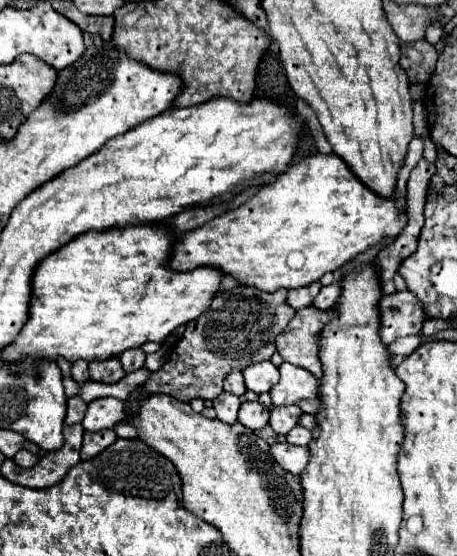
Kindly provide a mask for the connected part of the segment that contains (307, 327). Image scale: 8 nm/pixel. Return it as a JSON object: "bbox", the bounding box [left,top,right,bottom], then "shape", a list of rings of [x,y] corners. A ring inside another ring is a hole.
{"bbox":[277,306,335,380],"shape":[[[305,306],[297,310],[295,318],[277,338],[277,350],[285,358],[285,362],[305,368],[317,380],[323,380],[319,360],[319,334],[335,316],[335,308],[319,310],[315,306]]]}

